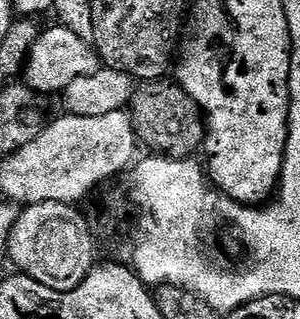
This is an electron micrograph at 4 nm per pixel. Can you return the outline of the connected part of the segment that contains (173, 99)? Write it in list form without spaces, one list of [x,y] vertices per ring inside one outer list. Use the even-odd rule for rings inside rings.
[[[160,80],[158,82],[144,82],[136,89],[131,98],[129,113],[131,122],[135,125],[135,137],[140,143],[148,146],[148,151],[164,158],[194,159],[195,153],[200,153],[200,133],[205,119],[203,111],[195,101],[183,91],[182,86],[174,81]]]

